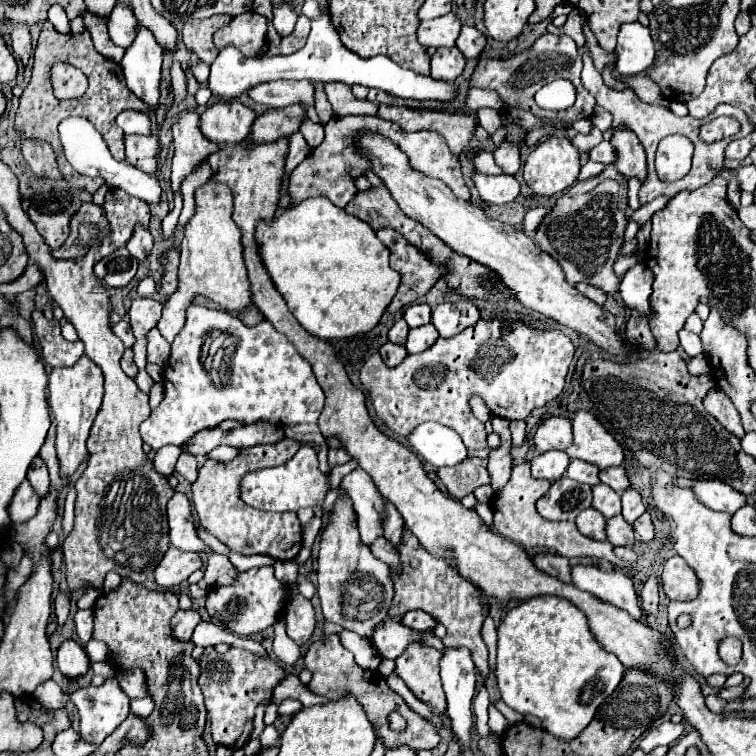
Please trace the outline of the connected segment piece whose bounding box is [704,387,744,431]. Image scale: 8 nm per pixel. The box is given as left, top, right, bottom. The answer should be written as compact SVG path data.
M712 387L710 393L706 395L704 399L704 407L706 411L716 417L728 431L744 431L742 427L742 421L740 421L740 413L736 411L736 407L732 405L732 401L728 399L728 395L718 389L718 387Z

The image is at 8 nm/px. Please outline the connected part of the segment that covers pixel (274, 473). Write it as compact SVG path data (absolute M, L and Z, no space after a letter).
M302 445L298 453L284 465L250 471L240 481L240 497L246 505L262 511L298 511L302 507L322 505L330 487L330 479L318 469L316 451L312 445Z

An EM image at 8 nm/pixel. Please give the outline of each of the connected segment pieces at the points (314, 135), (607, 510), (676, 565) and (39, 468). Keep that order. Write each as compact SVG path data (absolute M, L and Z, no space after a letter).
M306 115L299 128L310 149L315 149L324 139L324 126L312 122Z
M600 483L600 485L592 487L592 493L594 493L592 507L598 509L606 519L610 519L610 517L620 513L620 509L622 509L620 507L620 495L614 489L610 489L608 485Z
M674 555L664 563L662 589L672 601L692 601L700 591L700 585L692 567L682 557Z
M36 457L28 469L28 475L26 479L30 481L32 489L40 495L40 497L46 497L50 493L50 477L48 477L48 469L44 465L44 461L40 457Z

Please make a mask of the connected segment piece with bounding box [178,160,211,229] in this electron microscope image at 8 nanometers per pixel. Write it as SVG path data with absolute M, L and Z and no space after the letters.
M207 160L197 166L181 185L183 208L178 219L178 227L184 229L195 211L194 191L206 183L211 176L211 168Z

